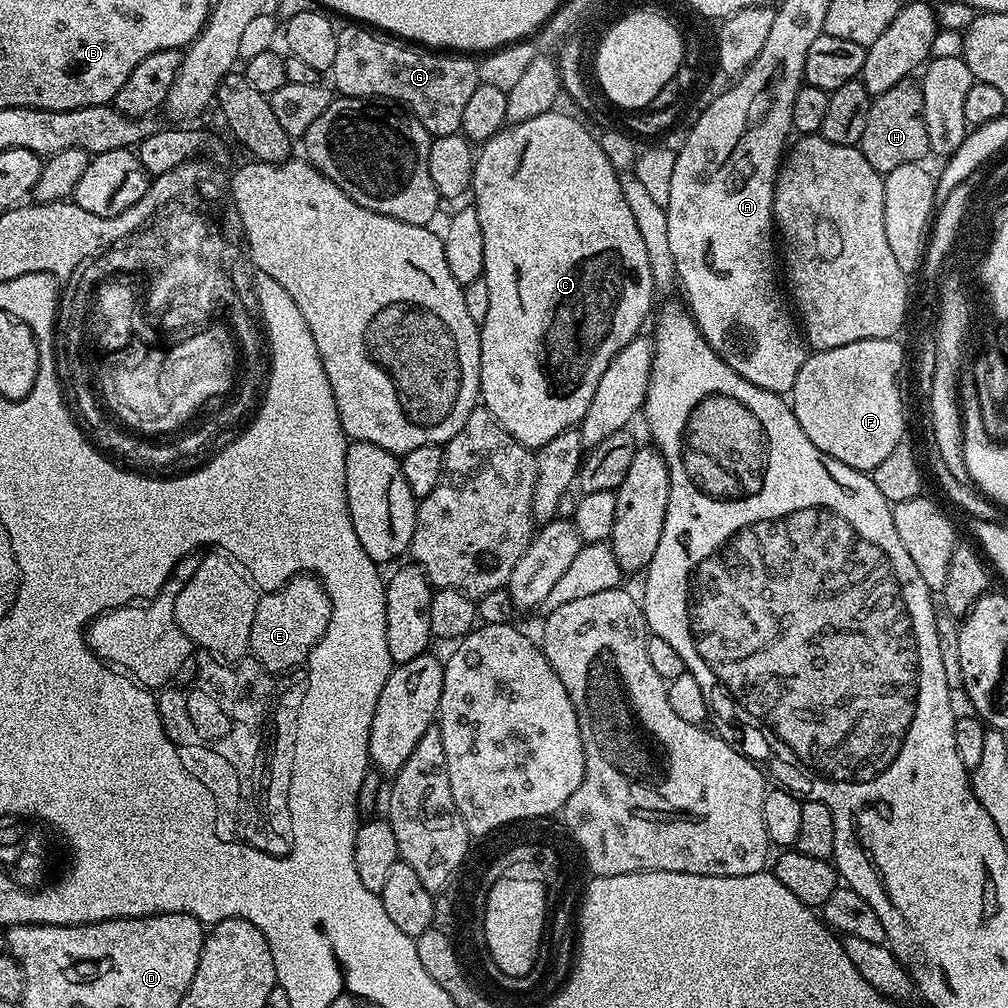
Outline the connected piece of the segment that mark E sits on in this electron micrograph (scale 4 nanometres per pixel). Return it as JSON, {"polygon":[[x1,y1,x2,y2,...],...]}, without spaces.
{"polygon":[[300,567,293,570,287,583,275,590,274,595,257,605,252,619,252,644,256,644,256,652,260,652,260,660,264,664,272,664,272,668,308,668,306,662,314,646,321,642,328,631,328,623,333,616,332,587,324,580,323,570,313,567]]}

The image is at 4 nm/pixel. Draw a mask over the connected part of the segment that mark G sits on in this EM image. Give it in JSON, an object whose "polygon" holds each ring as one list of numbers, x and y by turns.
{"polygon":[[364,26,352,27,356,28,341,27,336,33,338,51,330,70,331,87,340,96,375,98,403,106,419,118,433,138,457,135,466,105,481,84,477,61,468,54,441,54,385,38]]}

